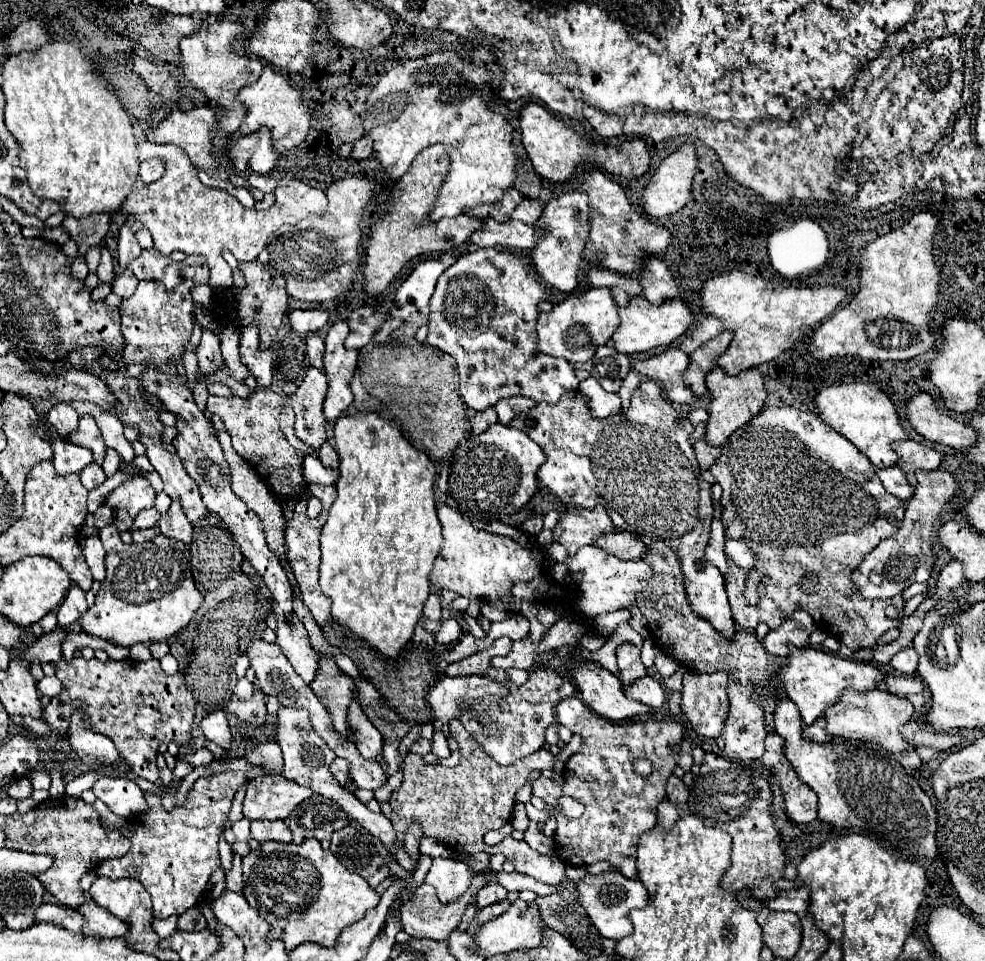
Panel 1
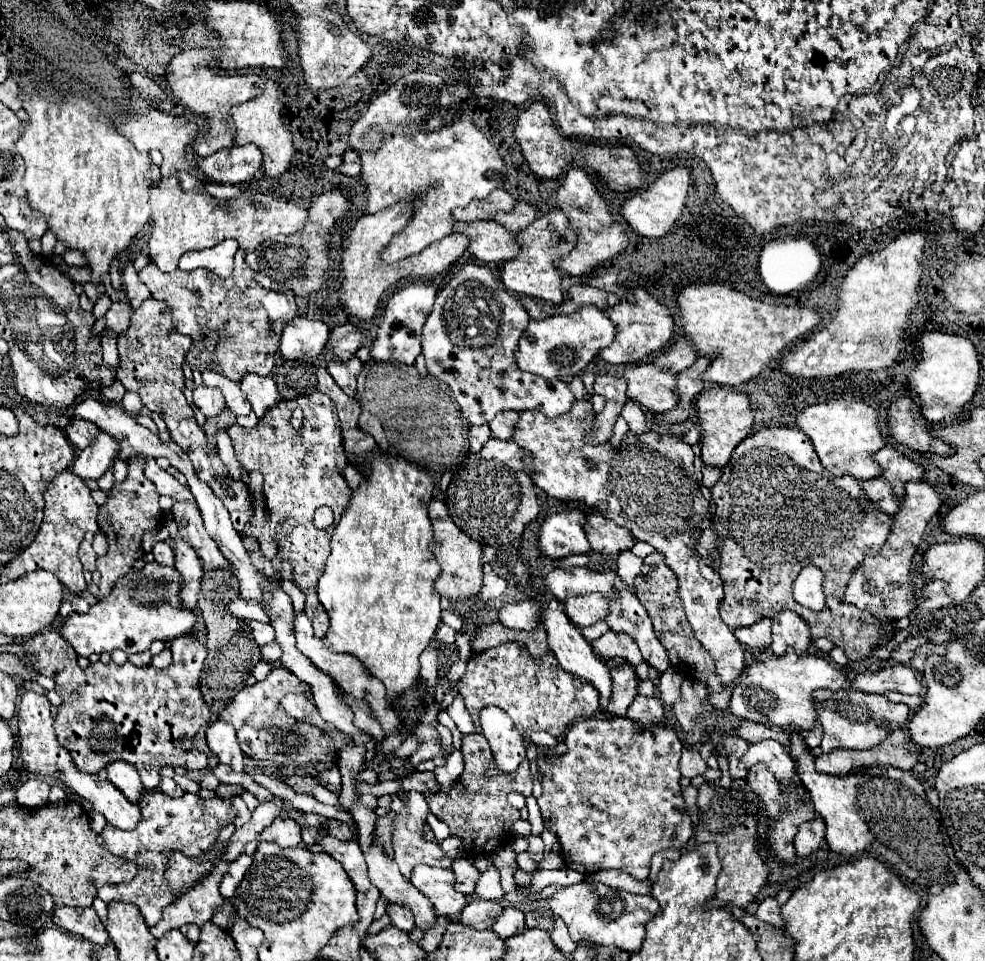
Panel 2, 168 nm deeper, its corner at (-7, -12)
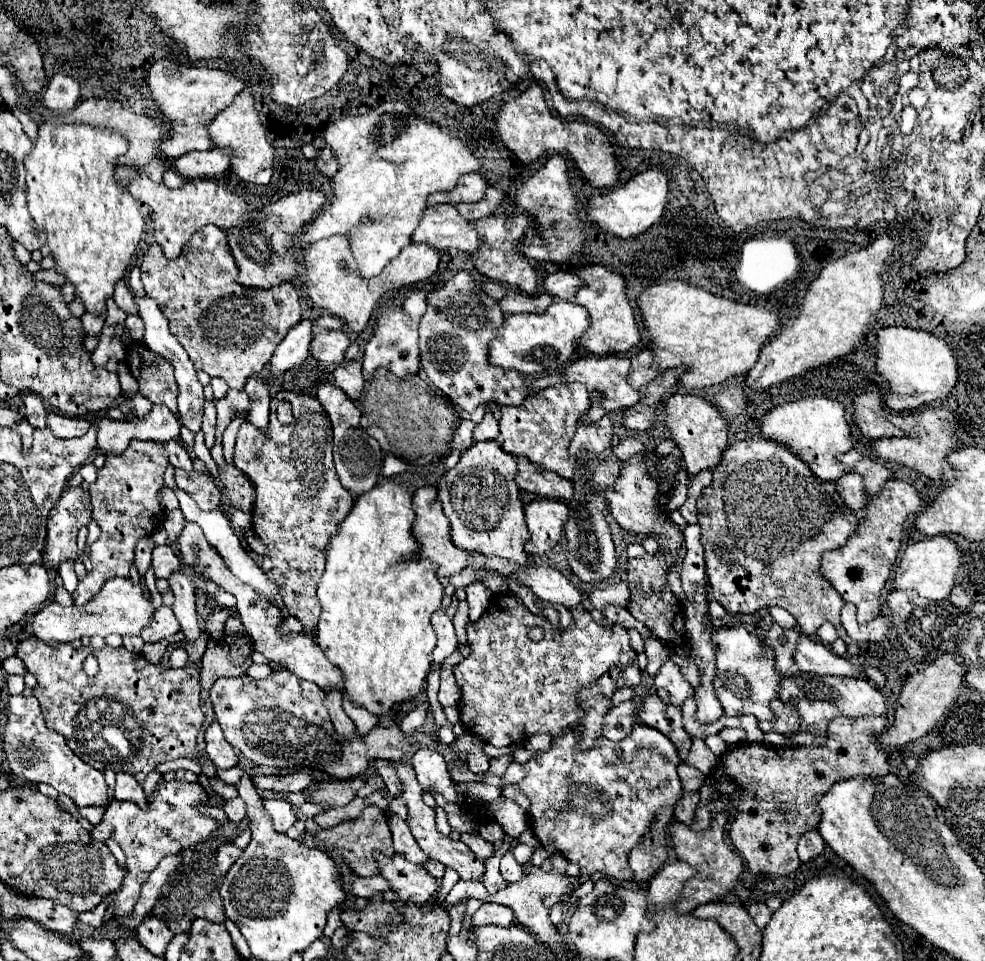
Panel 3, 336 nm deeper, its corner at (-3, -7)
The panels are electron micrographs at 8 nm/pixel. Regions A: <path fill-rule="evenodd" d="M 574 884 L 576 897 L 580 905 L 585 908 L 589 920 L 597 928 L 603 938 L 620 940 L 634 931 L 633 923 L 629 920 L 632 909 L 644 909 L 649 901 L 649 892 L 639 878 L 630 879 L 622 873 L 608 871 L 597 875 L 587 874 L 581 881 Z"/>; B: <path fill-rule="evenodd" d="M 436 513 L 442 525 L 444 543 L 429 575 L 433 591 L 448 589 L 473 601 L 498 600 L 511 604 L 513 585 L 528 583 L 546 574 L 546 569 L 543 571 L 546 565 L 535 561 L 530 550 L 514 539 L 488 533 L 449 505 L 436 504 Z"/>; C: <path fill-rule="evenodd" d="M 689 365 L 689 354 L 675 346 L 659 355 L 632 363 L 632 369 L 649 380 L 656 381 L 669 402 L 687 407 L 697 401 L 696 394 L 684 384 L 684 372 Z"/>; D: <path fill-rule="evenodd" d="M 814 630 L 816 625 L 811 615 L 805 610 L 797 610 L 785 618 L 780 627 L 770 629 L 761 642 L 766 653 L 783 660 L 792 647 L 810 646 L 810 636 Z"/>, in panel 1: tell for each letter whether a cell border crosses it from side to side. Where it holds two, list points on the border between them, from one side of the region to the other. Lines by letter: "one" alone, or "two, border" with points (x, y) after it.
A: one
B: one
C: one
D: one

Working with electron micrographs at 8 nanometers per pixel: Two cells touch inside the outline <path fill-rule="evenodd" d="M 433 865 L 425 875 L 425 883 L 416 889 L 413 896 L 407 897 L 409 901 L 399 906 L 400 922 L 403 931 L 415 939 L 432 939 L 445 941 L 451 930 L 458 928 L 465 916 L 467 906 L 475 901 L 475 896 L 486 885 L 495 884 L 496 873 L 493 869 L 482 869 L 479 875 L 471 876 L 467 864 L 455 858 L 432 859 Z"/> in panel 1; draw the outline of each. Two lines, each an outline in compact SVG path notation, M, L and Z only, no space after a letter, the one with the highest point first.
M455 858L432 859L433 865L425 875L425 883L434 887L438 901L443 904L454 903L468 892L472 876L467 864Z
M482 869L481 877L479 875L472 876L472 882L468 892L464 893L464 896L460 900L450 903L443 904L441 901L438 901L437 894L434 892L434 887L428 883L423 883L421 886L416 889L413 896L407 897L409 901L401 903L399 906L399 916L400 922L403 926L403 931L414 937L415 939L432 939L436 941L445 941L451 930L458 928L465 916L465 911L467 906L472 904L475 901L475 896L481 890L482 887L486 885L495 884L496 882L496 873L493 869Z

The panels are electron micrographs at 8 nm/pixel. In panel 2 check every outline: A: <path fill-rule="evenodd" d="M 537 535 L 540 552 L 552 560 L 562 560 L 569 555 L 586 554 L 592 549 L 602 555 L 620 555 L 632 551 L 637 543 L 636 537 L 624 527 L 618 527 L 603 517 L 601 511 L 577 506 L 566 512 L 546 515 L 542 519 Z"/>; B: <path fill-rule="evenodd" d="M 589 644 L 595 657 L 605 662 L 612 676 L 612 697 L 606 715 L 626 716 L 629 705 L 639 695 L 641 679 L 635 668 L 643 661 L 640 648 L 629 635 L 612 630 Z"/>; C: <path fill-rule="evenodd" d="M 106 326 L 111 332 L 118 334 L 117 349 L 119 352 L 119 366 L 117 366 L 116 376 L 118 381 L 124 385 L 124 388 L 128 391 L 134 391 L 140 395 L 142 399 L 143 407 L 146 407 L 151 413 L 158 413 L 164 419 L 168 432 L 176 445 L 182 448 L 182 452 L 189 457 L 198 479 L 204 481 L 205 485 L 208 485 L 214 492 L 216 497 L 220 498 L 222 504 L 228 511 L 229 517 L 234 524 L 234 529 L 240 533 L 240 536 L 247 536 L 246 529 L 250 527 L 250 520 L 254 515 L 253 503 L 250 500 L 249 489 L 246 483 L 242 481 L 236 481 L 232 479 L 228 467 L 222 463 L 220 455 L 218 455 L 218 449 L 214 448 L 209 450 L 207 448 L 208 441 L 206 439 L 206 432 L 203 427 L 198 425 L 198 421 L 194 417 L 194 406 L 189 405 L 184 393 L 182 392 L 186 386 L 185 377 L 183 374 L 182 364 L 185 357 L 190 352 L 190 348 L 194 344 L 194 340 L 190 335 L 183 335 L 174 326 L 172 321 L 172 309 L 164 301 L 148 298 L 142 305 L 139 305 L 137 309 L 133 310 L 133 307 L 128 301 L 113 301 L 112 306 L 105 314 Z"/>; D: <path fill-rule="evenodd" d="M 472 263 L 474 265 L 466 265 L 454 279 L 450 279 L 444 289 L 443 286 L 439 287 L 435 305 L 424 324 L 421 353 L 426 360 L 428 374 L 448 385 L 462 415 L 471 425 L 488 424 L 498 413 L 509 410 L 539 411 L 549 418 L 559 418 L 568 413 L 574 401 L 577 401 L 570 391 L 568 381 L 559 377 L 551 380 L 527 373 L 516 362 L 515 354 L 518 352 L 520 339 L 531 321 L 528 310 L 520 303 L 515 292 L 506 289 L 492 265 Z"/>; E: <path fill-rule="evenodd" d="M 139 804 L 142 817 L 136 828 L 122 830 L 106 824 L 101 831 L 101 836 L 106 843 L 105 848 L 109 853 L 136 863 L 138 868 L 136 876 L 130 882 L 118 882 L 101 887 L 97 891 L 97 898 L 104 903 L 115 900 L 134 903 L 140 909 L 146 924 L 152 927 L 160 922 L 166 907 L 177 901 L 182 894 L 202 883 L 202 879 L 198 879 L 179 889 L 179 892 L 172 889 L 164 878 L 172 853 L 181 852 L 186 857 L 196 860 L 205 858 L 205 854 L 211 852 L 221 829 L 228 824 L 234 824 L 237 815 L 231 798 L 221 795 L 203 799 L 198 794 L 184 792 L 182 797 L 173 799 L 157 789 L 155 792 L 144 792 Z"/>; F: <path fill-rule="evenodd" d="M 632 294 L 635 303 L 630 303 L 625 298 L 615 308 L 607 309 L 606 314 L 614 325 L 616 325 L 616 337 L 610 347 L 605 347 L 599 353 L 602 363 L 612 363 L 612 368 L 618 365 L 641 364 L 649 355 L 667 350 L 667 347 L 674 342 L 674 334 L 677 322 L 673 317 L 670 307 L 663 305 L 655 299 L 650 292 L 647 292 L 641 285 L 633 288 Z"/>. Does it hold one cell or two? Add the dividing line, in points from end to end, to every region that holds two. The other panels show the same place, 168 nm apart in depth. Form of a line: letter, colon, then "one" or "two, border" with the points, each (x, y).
A: two, border (584, 507), (583, 509), (586, 513), (584, 531), (591, 548)
B: two, border (605, 662), (610, 657), (621, 656), (635, 667)
C: two, border (134, 310), (129, 318), (129, 324), (118, 334)
D: one
E: one
F: one

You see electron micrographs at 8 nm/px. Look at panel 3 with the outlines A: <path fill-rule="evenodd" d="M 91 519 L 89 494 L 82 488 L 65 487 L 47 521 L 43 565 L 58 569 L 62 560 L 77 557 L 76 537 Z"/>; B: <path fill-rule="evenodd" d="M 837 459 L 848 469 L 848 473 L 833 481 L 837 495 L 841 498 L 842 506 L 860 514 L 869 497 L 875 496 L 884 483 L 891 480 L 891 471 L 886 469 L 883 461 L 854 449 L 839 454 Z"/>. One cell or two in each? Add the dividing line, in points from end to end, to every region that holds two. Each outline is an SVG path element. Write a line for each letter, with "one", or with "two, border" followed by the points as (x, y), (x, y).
A: one
B: two, border (848, 471), (854, 471), (863, 479), (864, 492), (869, 496)

